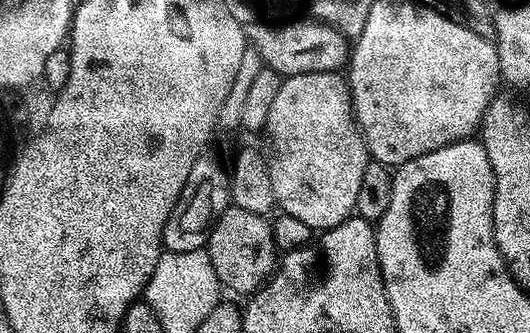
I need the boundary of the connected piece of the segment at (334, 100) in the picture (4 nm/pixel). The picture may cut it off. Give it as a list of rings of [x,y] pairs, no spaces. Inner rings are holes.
[[[339,72],[303,73],[283,78],[270,107],[267,133],[272,140],[272,153],[268,157],[270,183],[274,183],[277,206],[287,216],[302,219],[302,223],[313,231],[332,229],[353,216],[358,186],[362,183],[362,175],[370,158],[364,135],[356,123],[356,114],[352,111],[352,91]]]

